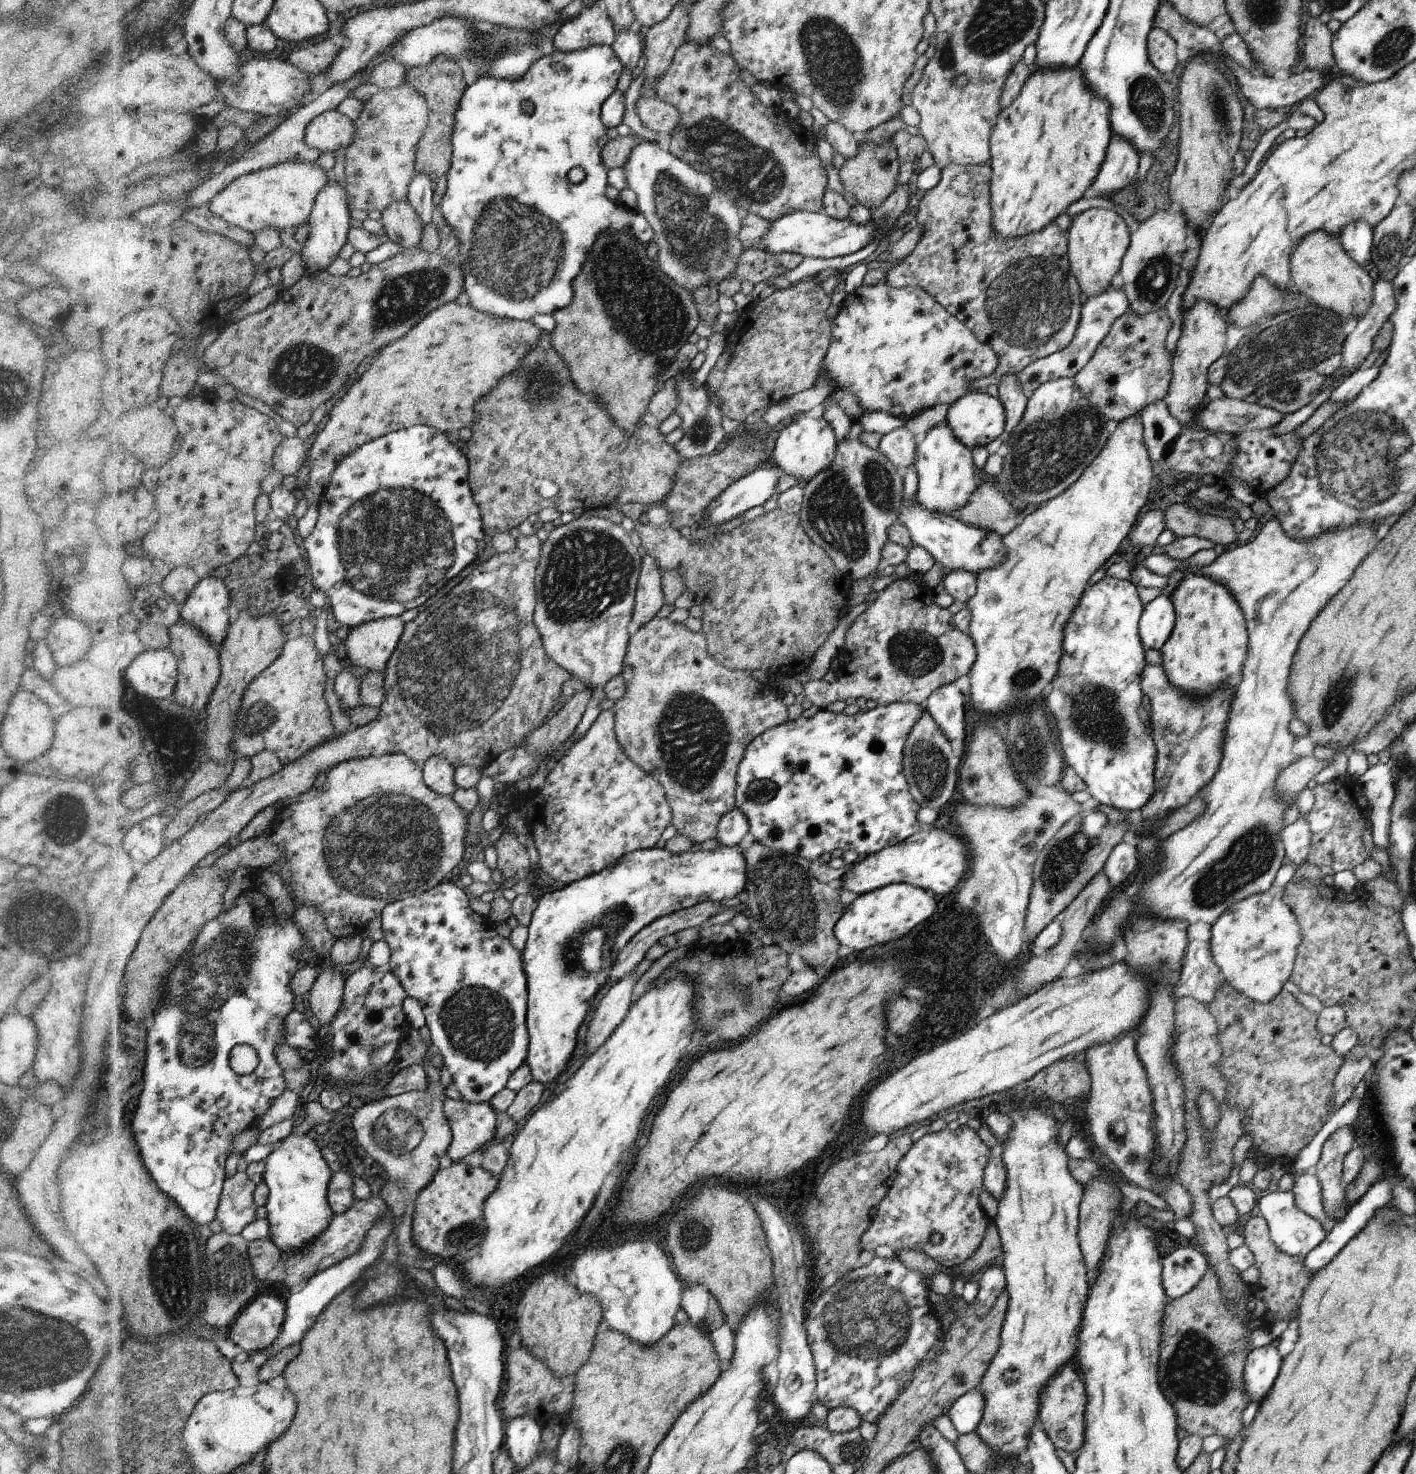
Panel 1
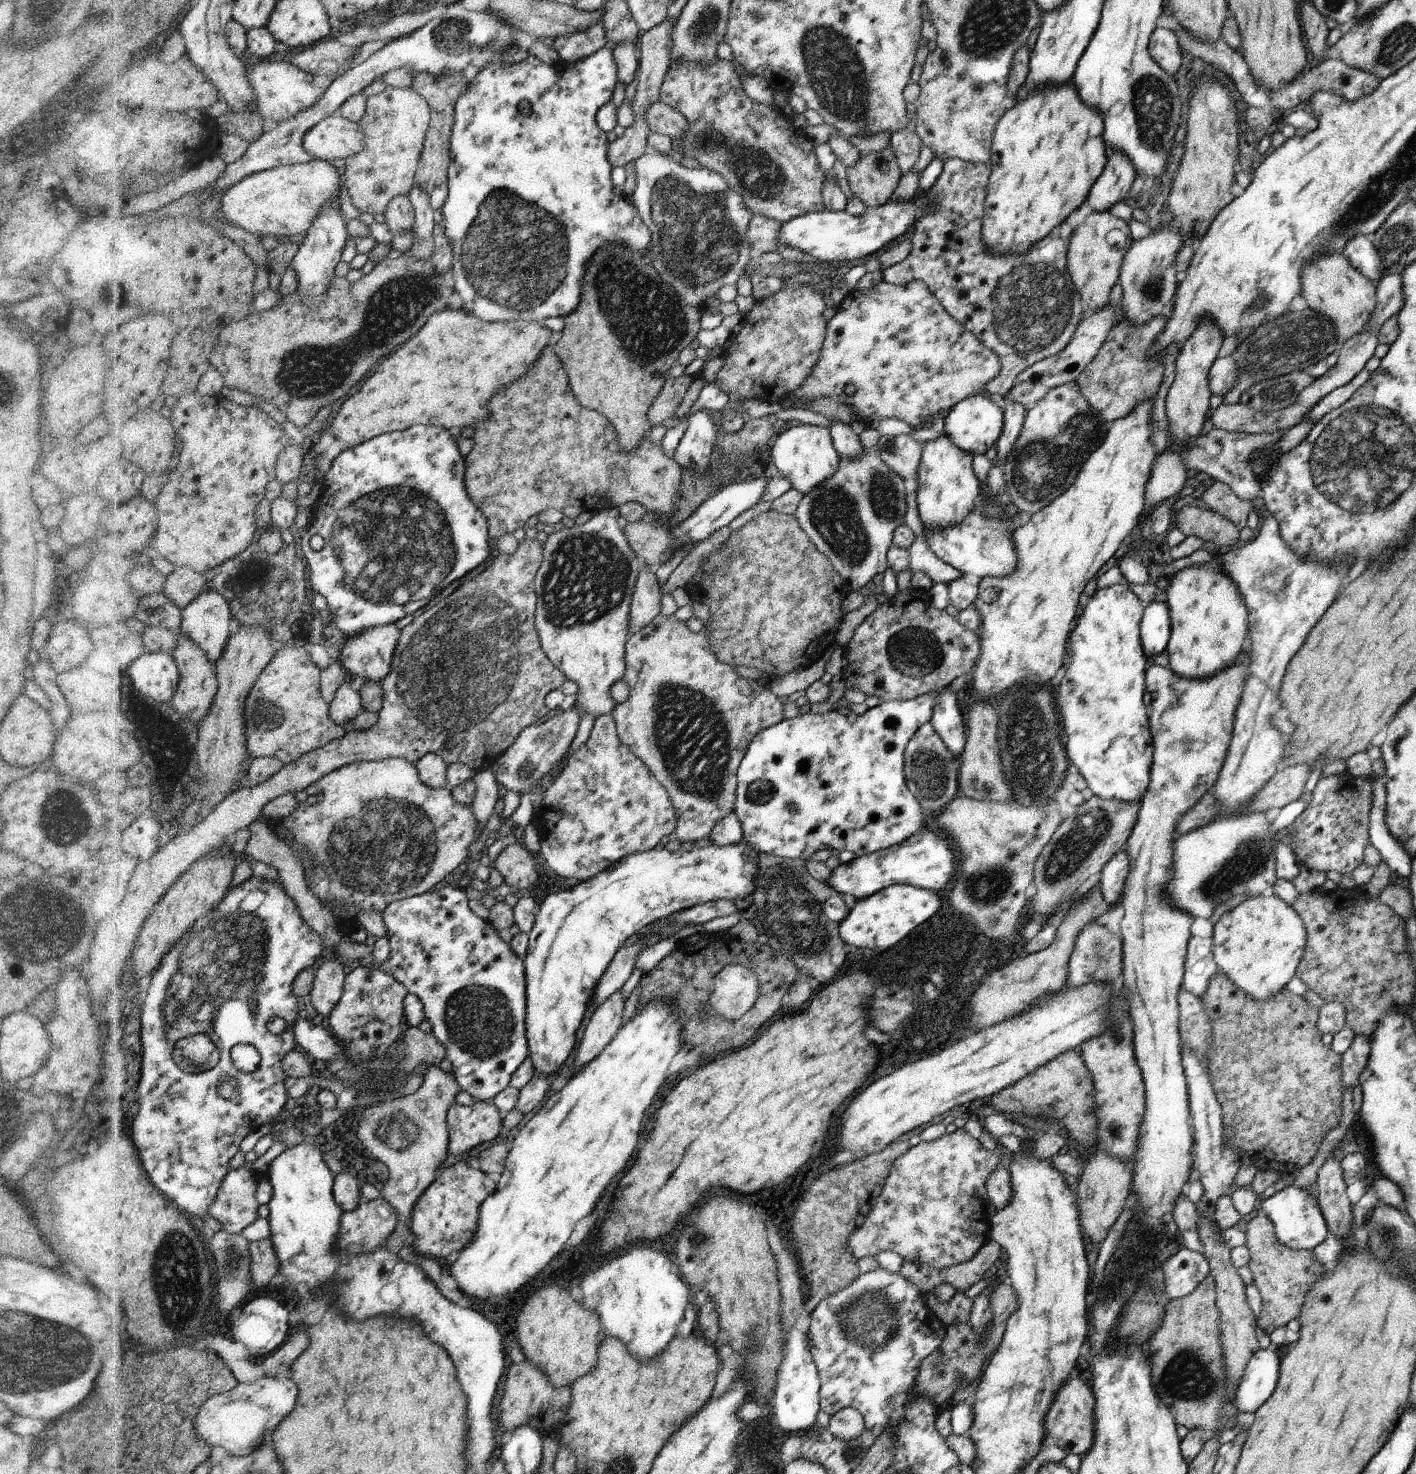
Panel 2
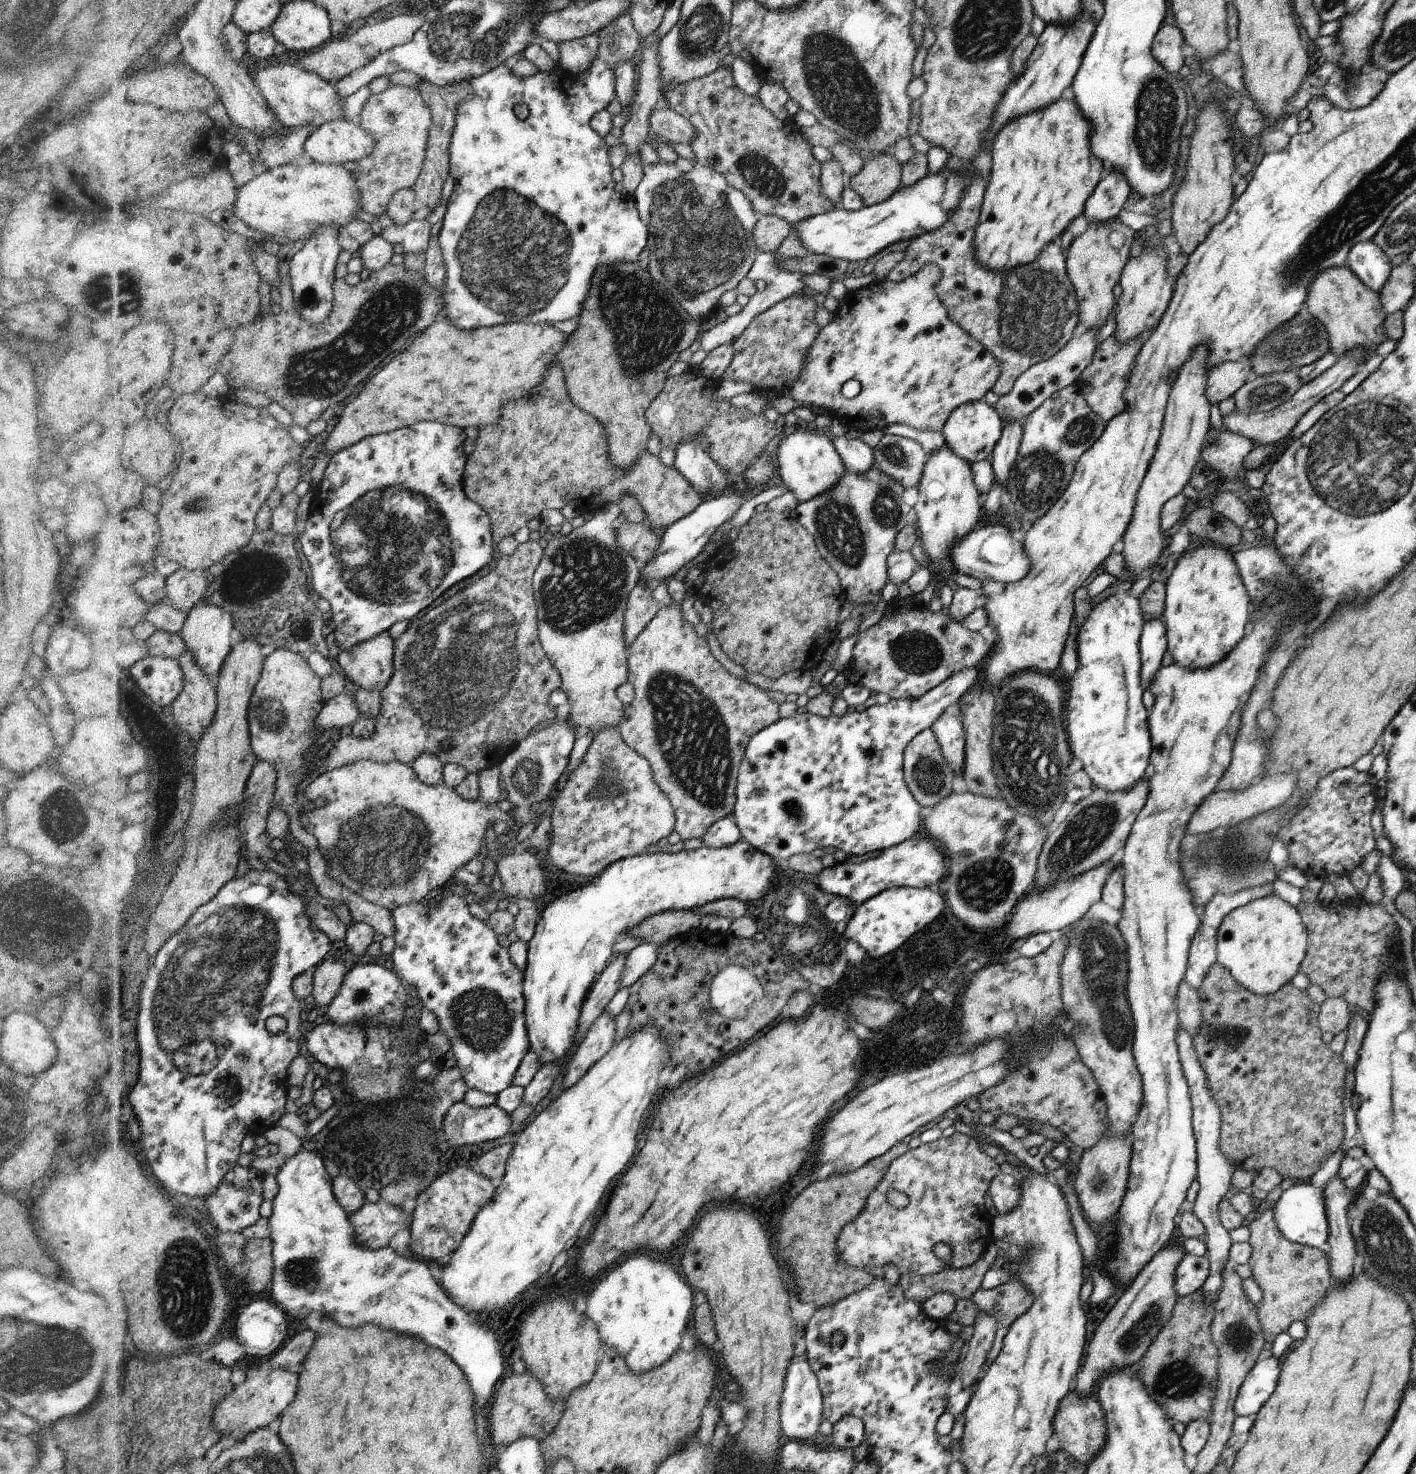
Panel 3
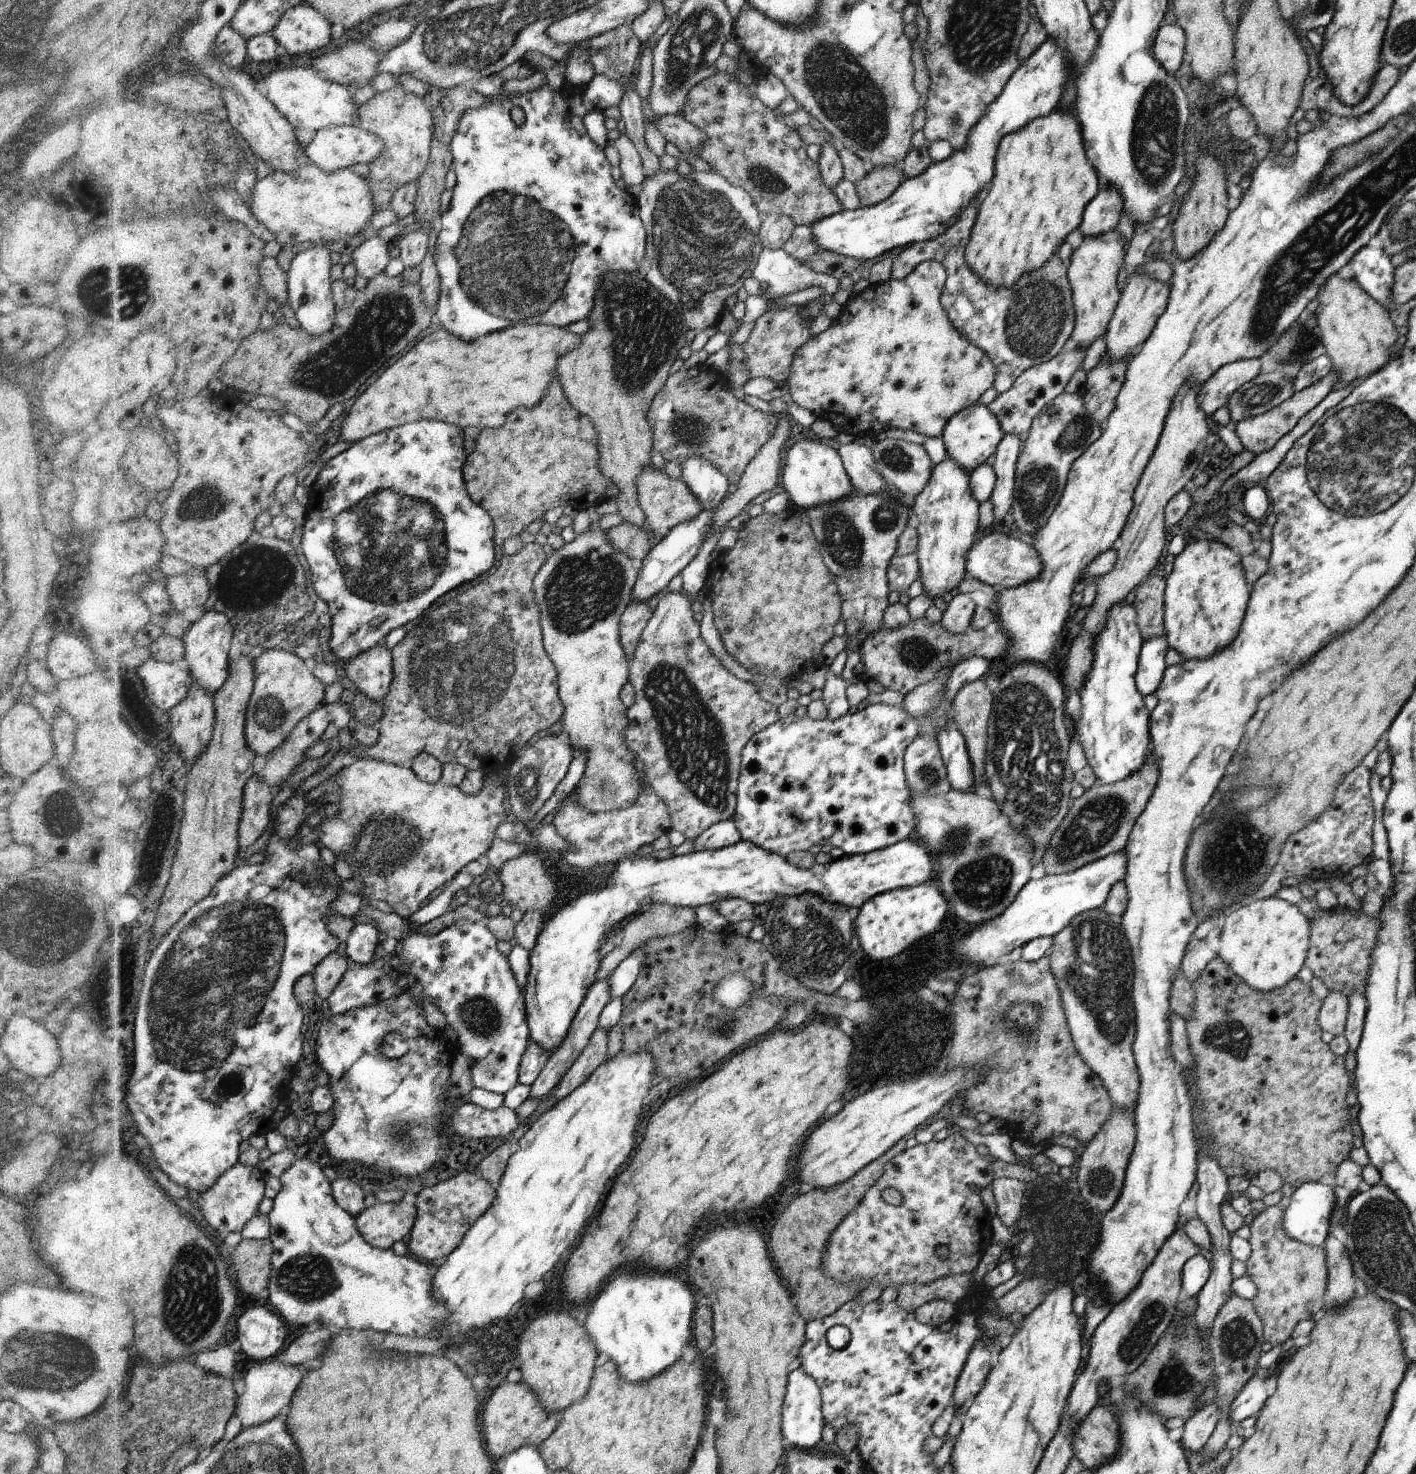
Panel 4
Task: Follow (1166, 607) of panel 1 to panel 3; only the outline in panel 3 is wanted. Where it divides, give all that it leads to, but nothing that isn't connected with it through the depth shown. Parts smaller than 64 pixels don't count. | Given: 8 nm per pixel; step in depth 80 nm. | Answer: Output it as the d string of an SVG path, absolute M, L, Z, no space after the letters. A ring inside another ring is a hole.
M1163 616L1154 620L1145 620L1140 644L1141 660L1145 665L1141 670L1142 684L1148 689L1156 672L1162 667L1162 658L1168 650L1166 622Z

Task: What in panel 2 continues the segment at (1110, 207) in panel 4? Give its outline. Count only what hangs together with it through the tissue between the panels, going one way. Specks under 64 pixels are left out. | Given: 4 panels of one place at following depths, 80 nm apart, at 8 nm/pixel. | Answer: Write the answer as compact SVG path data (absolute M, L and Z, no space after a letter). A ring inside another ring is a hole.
M1111 150L1109 163L1090 192L1088 204L1092 211L1110 211L1114 204L1128 200L1136 177L1136 168L1132 166L1130 158L1118 150Z

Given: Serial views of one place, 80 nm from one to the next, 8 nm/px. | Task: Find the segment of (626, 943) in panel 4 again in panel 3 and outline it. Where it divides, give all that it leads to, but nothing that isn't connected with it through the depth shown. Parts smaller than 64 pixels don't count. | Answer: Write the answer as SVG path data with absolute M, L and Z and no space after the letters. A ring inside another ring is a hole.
M672 910L650 916L644 923L629 930L627 936L636 936L644 943L666 944L700 925L701 920L695 910Z

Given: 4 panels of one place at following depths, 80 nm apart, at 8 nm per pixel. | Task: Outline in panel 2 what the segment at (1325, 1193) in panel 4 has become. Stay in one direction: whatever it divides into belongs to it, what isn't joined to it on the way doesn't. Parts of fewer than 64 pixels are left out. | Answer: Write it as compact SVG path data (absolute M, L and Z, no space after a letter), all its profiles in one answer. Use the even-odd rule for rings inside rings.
M1288 1186L1274 1196L1260 1202L1264 1215L1273 1222L1278 1242L1292 1250L1310 1250L1319 1246L1329 1236L1326 1222L1320 1211L1316 1194L1310 1194L1298 1186Z

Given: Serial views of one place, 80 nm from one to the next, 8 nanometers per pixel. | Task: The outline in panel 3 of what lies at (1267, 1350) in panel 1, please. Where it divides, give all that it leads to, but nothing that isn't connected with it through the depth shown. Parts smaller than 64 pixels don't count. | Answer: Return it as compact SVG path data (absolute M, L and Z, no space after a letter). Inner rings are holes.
M1274 1356L1260 1358L1246 1378L1233 1405L1235 1417L1257 1414L1275 1392L1279 1371L1278 1359Z

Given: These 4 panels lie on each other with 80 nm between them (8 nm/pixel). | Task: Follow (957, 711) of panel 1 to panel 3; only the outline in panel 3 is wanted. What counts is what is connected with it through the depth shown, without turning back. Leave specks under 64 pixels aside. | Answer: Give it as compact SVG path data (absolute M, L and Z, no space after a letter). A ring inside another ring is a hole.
M941 715L937 723L931 728L941 747L946 763L953 767L955 777L964 772L964 726L956 716Z

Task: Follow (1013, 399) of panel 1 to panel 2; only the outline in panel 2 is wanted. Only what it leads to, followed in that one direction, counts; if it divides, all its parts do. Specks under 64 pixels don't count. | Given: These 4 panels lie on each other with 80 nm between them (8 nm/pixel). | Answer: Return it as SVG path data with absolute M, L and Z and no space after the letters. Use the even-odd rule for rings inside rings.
M1010 392L1002 398L1001 402L1005 418L1004 431L996 443L998 455L995 460L998 460L1000 465L1004 465L1006 458L1010 456L1010 452L1012 452L1012 448L1014 448L1014 442L1018 440L1018 436L1020 436L1020 432L1022 431L1025 414L1027 412L1026 408L1024 408L1020 402L1010 400L1008 394L1010 394Z

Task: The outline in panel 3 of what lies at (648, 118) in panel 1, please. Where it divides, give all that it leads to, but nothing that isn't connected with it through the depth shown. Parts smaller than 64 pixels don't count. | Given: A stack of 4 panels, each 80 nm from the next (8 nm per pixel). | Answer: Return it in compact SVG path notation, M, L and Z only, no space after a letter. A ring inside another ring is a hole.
M663 103L652 110L649 124L651 134L660 136L672 146L677 143L690 145L692 140L697 139L697 130L694 126L684 116L680 116Z

